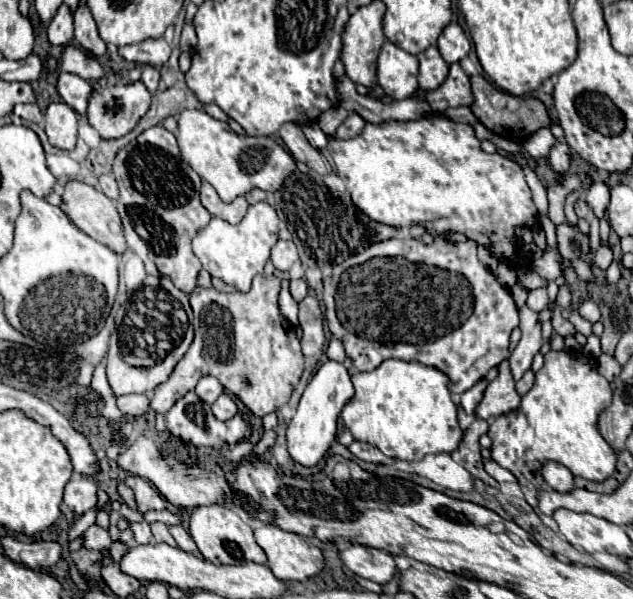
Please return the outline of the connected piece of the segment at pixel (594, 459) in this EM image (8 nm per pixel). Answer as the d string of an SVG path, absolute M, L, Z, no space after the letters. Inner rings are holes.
M548 351L544 367L536 373L532 389L522 397L520 409L500 415L490 423L488 435L492 439L492 459L506 459L508 453L522 453L524 467L518 475L522 491L530 507L536 507L538 487L534 485L534 471L544 461L566 465L572 475L602 483L614 473L616 451L604 441L598 431L598 415L612 403L610 383L596 371L592 357L572 355L568 351Z

